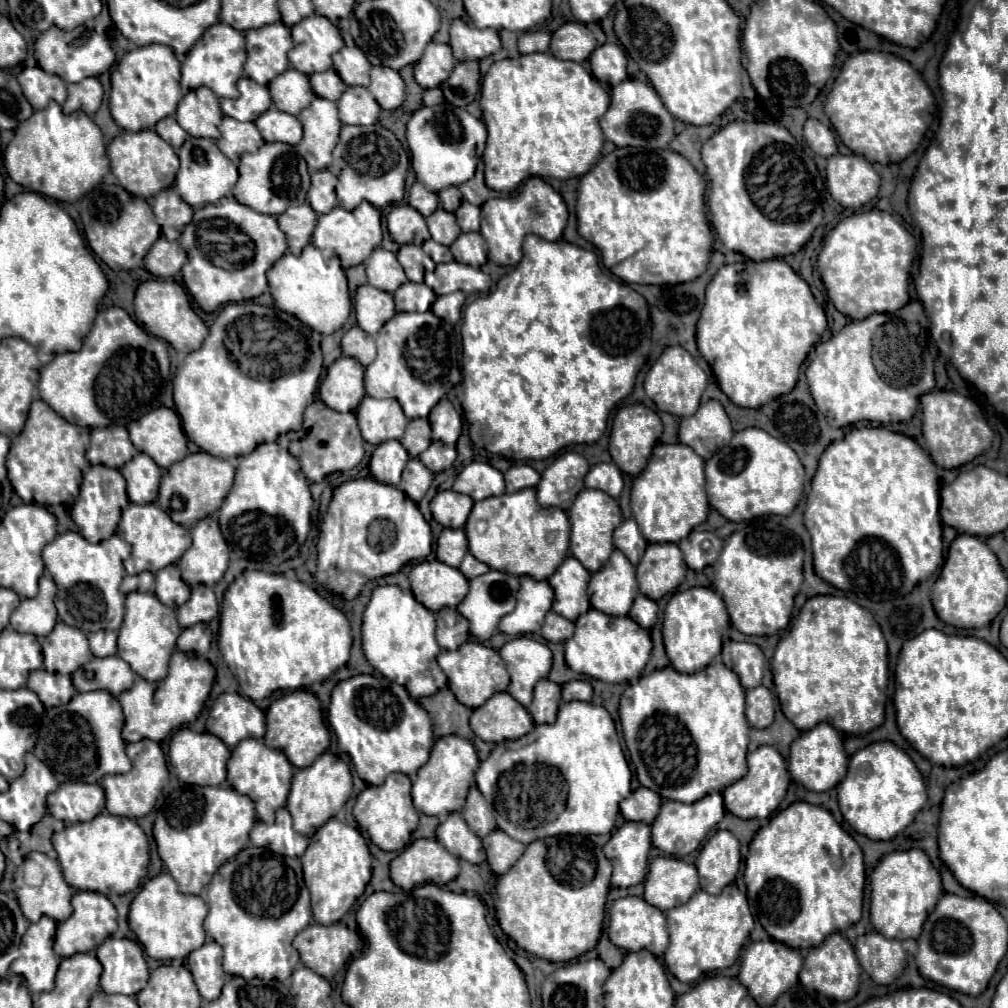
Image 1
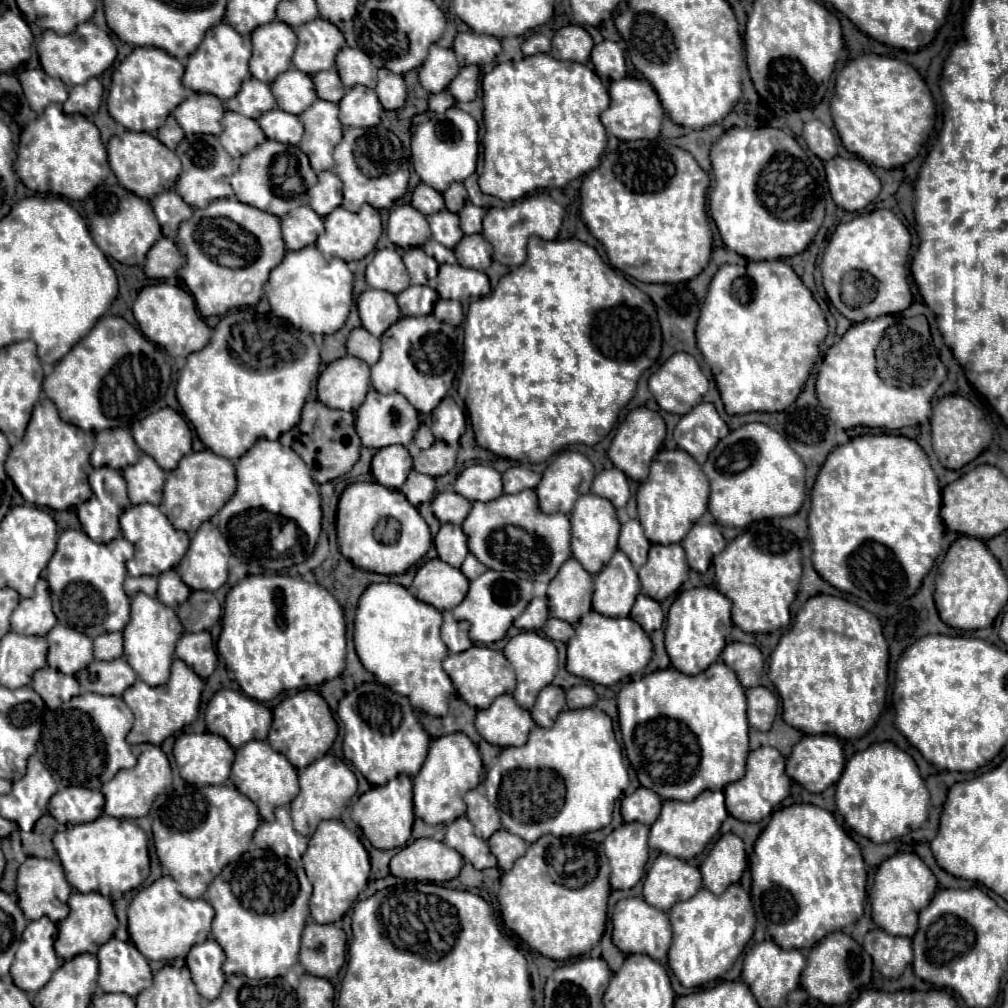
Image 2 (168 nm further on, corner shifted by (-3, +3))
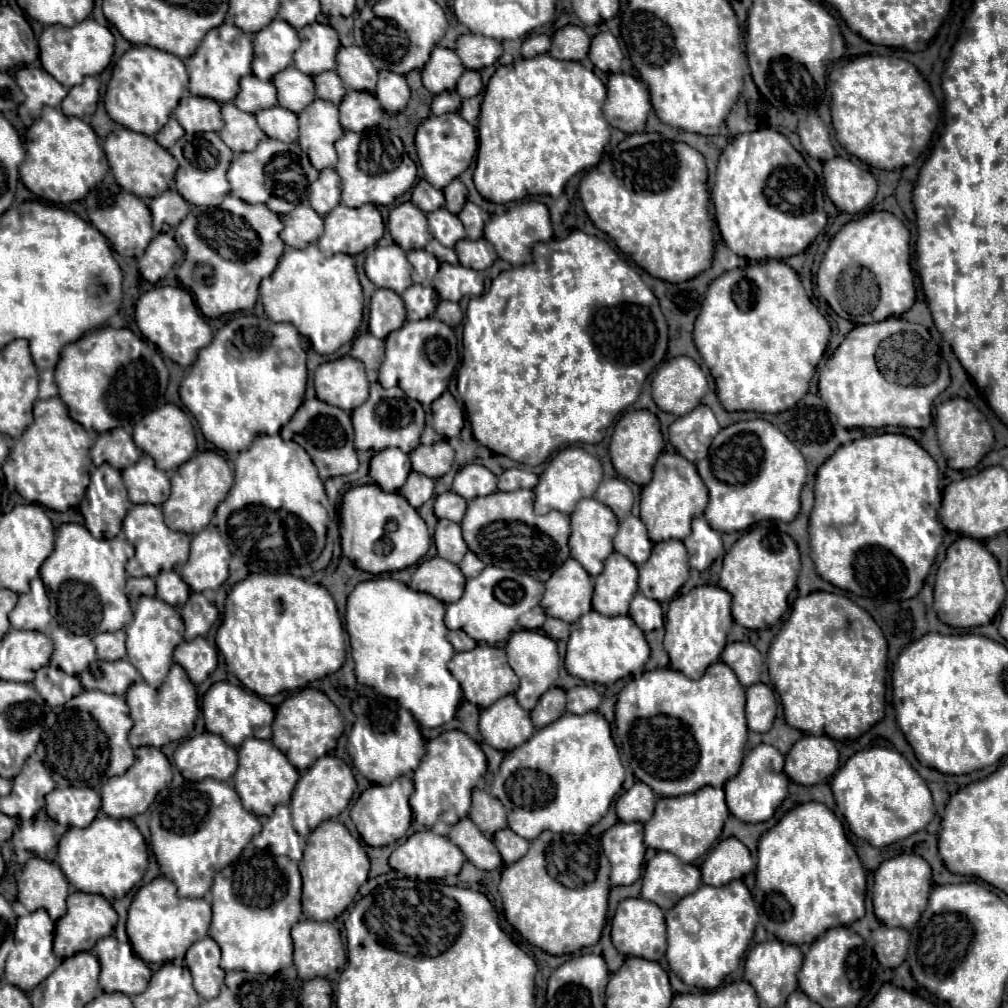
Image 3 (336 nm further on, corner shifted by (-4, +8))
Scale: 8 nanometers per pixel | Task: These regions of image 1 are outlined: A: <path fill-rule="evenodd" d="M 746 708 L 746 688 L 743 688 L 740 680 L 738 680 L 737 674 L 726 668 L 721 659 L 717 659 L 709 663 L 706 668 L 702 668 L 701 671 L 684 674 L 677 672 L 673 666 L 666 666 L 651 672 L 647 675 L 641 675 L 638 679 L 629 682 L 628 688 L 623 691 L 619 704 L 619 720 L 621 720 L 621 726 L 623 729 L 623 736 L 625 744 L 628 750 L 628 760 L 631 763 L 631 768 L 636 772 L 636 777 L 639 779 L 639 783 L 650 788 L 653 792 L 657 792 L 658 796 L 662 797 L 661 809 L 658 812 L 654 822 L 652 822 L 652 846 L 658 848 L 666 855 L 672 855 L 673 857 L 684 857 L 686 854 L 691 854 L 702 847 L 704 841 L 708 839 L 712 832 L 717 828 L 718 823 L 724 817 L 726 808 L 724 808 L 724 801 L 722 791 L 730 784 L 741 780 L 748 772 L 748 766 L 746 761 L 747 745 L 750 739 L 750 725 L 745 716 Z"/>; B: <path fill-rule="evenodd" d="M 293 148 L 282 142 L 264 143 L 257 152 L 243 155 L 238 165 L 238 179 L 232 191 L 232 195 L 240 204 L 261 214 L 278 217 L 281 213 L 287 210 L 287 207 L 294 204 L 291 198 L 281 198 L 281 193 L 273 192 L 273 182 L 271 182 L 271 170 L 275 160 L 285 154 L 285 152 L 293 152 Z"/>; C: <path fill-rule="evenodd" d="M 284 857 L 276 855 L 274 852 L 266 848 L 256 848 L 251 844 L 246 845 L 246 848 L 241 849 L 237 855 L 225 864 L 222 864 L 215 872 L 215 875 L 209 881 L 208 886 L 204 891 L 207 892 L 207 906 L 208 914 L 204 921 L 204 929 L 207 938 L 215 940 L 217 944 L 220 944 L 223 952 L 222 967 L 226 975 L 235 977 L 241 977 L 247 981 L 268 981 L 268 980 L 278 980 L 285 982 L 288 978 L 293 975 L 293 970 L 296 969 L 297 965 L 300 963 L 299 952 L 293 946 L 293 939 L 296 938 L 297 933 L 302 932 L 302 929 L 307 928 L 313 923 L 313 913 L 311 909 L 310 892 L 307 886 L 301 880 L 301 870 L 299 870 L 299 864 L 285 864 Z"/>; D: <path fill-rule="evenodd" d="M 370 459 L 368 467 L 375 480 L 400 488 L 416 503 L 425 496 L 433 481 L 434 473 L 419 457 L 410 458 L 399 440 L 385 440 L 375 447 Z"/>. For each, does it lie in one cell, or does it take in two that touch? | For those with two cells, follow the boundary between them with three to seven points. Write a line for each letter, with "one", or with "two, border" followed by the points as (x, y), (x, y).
A: two, border (721, 793), (717, 790), (712, 790), (690, 803), (673, 799), (662, 799)
B: one
C: one
D: two, border (410, 458), (404, 465), (397, 484), (398, 486)

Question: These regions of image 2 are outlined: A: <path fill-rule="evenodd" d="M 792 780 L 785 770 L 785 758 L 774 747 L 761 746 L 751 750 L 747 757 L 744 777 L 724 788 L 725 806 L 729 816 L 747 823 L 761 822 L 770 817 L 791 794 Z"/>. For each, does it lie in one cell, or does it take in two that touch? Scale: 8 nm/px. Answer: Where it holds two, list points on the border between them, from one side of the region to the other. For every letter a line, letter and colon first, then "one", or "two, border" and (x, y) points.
A: one

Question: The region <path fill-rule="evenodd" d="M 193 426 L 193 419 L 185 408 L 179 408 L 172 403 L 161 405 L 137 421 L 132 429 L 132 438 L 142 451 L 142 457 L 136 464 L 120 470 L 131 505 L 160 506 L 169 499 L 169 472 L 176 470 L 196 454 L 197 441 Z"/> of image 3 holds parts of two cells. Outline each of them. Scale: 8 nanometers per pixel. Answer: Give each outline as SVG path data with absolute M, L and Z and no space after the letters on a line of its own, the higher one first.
M165 403L137 421L132 429L132 438L142 453L156 460L160 470L172 472L196 454L197 441L193 426L193 419L185 408Z
M142 453L140 460L120 470L131 505L162 505L170 494L169 472L160 470L149 455Z

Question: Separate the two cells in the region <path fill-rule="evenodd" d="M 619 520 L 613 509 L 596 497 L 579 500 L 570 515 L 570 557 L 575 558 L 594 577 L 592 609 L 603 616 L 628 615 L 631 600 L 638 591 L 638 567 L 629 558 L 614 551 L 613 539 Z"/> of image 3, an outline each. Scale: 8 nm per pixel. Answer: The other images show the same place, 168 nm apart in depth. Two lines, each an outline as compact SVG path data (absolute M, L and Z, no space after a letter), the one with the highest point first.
M596 497L579 500L570 515L570 557L575 558L592 577L601 574L605 561L614 551L613 539L618 531L619 520L613 509L605 506Z
M613 551L605 561L601 574L594 577L592 609L603 616L628 615L631 600L638 591L638 567L620 552Z

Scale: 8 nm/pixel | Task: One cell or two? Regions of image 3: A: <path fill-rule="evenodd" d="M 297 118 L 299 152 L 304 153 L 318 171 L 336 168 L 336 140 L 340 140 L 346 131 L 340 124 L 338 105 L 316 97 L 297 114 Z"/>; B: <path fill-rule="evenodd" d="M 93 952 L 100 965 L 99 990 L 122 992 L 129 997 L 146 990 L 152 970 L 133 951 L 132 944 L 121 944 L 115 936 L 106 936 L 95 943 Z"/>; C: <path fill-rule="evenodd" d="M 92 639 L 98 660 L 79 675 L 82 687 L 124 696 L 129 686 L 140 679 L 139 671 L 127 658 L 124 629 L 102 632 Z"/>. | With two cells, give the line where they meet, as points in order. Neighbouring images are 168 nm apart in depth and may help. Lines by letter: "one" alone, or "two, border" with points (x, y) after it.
A: one
B: one
C: two, border (126, 658), (112, 660), (98, 660)

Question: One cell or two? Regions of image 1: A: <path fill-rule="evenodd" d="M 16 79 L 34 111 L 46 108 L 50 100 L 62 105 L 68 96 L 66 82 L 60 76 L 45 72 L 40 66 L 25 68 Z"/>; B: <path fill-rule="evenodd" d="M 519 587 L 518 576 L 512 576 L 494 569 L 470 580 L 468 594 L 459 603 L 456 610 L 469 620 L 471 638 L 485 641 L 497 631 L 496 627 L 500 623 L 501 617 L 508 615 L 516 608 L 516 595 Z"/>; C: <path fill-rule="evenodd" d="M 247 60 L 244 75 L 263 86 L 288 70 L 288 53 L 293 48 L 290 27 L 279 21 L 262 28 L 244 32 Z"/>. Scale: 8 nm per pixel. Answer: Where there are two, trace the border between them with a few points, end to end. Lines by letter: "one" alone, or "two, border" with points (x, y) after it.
A: one
B: one
C: one

